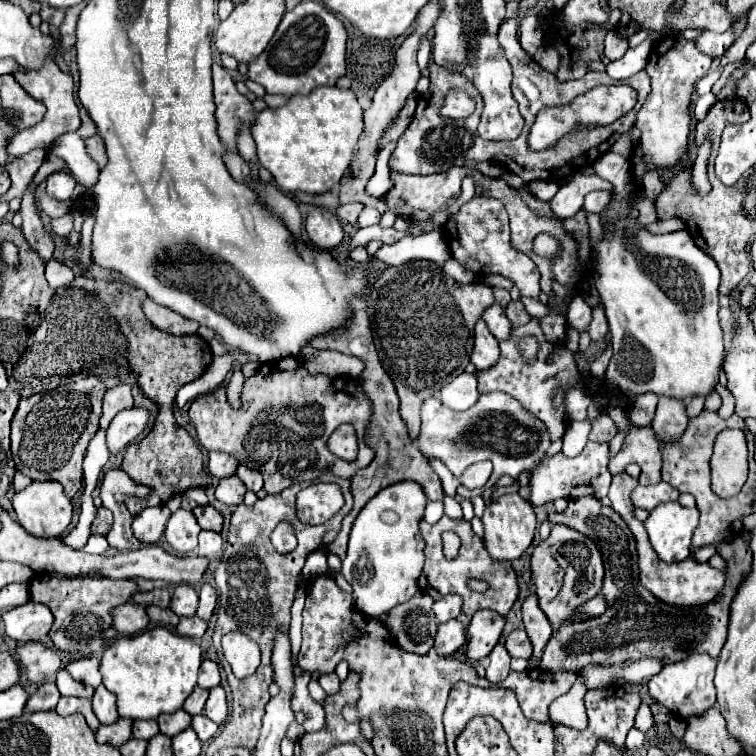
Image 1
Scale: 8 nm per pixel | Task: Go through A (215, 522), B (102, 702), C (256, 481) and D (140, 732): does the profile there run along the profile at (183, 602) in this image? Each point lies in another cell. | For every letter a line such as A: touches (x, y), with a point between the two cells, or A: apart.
A: apart
B: apart
C: apart
D: apart

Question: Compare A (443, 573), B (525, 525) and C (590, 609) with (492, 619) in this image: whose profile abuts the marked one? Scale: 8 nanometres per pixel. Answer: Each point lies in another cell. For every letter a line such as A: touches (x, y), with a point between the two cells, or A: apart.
A: touches (491, 610)
B: apart
C: apart

